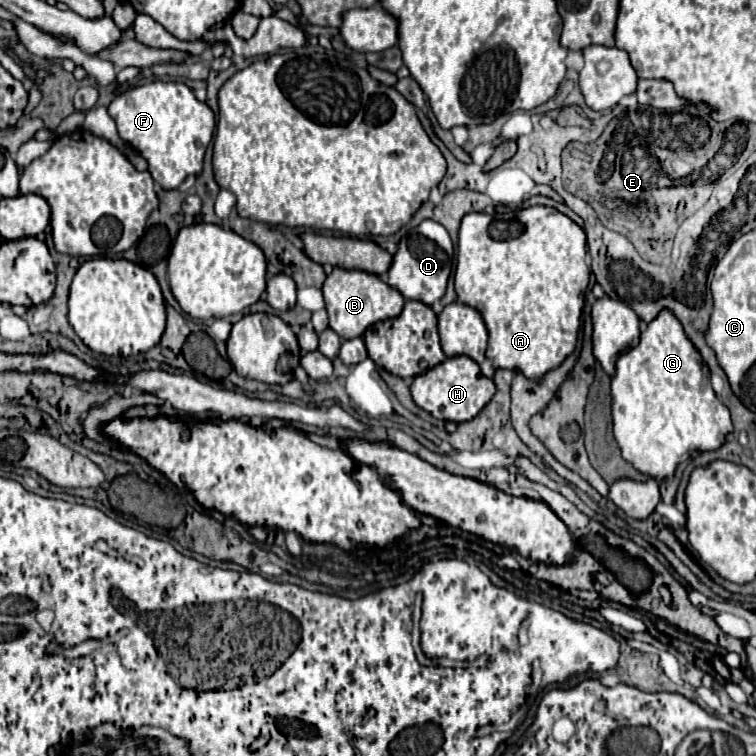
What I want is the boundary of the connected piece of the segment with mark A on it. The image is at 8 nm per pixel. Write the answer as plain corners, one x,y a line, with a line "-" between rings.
533,206
513,212
513,216
499,218
485,212
471,212
463,218
457,242
455,292
459,302
475,308
489,330
487,358
493,368
517,370
525,378
535,380
549,370
563,364
575,350
581,326
581,310
585,290
589,286
587,238
585,232
565,214
547,206

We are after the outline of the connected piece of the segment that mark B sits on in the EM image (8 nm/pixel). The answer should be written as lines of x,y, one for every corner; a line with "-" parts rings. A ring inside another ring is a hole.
333,268
323,284
323,296
329,314
329,328
337,332
343,340
363,336
369,326
399,316
405,306
405,298
379,276
345,268

